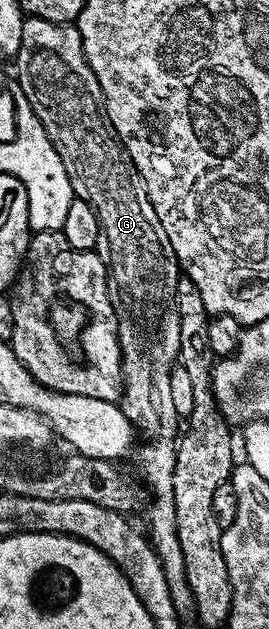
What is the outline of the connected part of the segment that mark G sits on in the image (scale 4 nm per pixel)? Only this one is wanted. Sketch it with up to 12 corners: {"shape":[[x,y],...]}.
{"shape":[[27,17],[24,92],[100,224],[120,405],[175,609],[180,277],[77,25]]}

